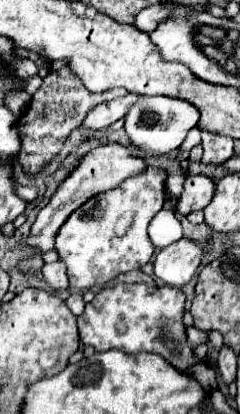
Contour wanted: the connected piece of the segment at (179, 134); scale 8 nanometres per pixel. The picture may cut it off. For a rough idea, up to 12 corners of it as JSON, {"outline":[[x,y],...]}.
{"outline":[[139,96],[125,116],[131,146],[171,156],[199,112]]}

